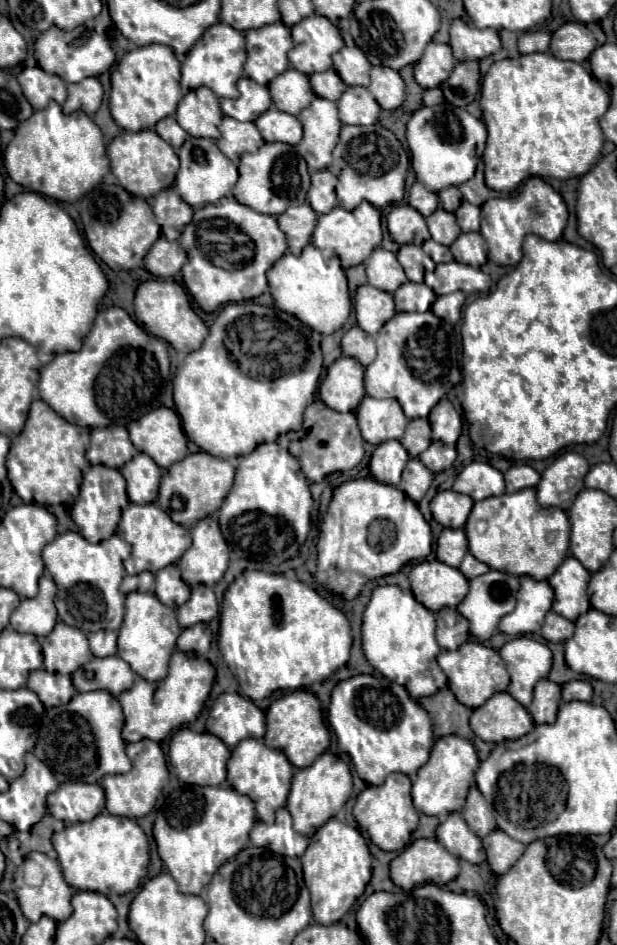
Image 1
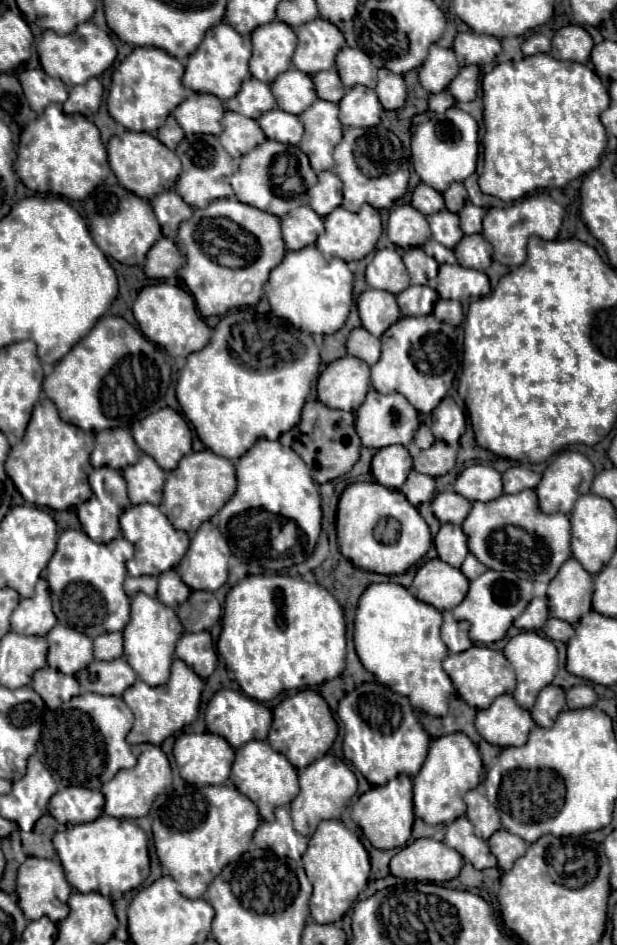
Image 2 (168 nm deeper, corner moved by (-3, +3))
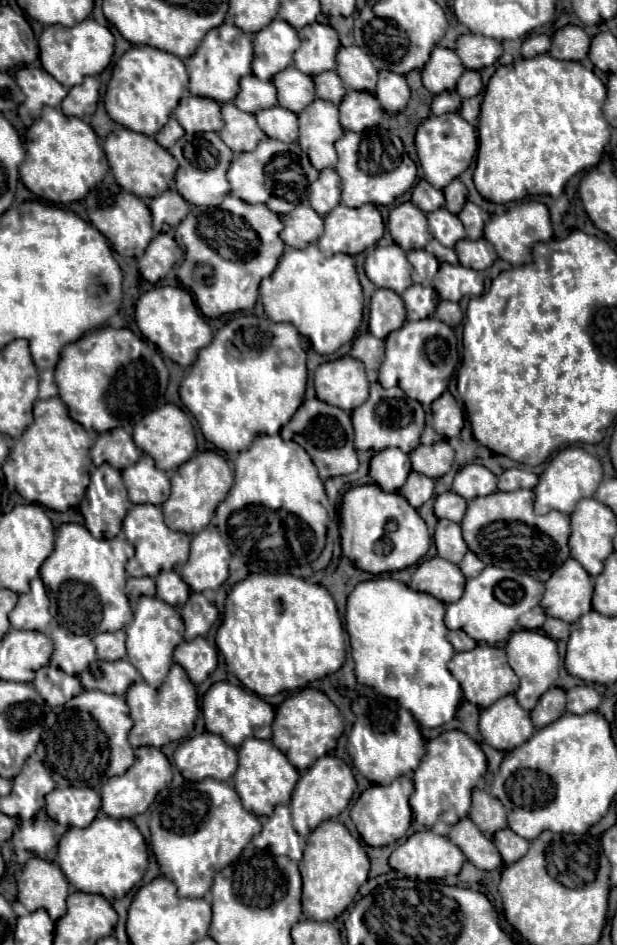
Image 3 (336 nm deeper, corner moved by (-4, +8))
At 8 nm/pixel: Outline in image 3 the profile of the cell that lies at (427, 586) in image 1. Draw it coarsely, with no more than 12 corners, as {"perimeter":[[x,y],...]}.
{"perimeter":[[439,556],[421,562],[409,588],[451,604],[465,576]]}

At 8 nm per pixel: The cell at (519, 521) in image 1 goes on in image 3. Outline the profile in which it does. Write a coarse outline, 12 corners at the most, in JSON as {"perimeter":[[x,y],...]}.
{"perimeter":[[533,490],[467,504],[485,564],[547,582],[569,558],[569,516],[537,516]]}

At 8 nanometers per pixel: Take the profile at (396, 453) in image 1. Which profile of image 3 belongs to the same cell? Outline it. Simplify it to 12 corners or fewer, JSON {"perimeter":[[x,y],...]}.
{"perimeter":[[399,448],[371,458],[371,478],[387,492],[397,492],[411,472]]}

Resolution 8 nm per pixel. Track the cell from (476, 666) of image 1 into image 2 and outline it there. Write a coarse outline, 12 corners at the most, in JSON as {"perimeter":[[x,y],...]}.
{"perimeter":[[474,645],[444,659],[458,695],[476,709],[514,693],[512,665]]}

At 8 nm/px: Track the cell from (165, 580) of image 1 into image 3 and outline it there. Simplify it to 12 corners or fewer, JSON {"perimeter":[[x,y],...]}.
{"perimeter":[[175,570],[155,578],[157,598],[173,606],[185,604],[189,586]]}

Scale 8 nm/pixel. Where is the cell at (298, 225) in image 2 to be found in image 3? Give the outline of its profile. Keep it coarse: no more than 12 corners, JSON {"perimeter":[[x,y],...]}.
{"perimeter":[[309,204],[283,216],[281,238],[291,248],[317,242],[323,218]]}

